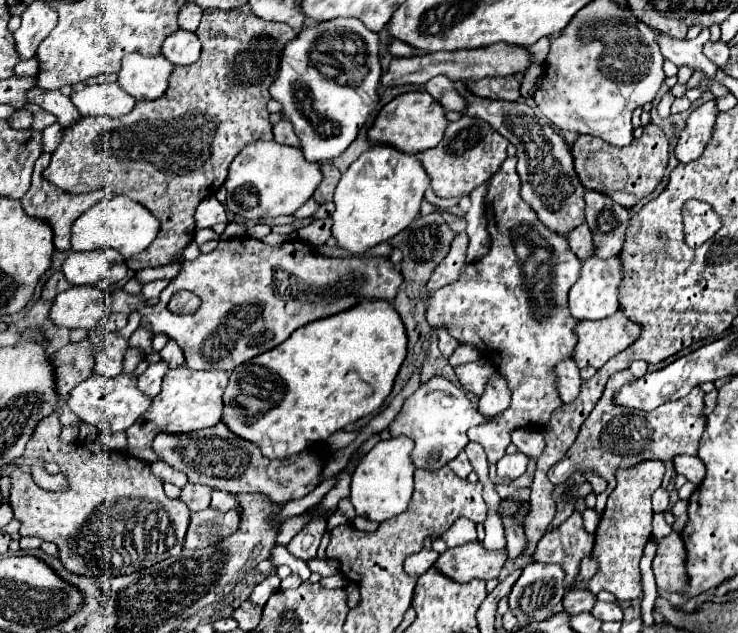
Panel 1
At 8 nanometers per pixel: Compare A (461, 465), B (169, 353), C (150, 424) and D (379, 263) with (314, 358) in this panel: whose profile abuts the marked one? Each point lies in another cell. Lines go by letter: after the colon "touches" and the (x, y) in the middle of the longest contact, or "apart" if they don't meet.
A: apart
B: apart
C: touches (222, 396)
D: touches (306, 324)

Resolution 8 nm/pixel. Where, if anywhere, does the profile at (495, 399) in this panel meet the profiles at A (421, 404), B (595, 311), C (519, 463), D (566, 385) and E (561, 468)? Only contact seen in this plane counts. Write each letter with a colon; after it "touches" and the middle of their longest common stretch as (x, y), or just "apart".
A: touches (483, 413)
B: apart
C: apart
D: apart
E: apart

